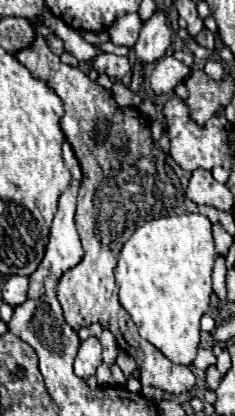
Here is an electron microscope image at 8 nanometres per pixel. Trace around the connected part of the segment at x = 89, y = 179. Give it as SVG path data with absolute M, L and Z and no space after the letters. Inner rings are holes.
M36 33L34 41L16 53L16 59L26 65L34 77L46 81L62 99L66 113L60 125L82 167L76 227L86 253L74 269L64 273L56 287L66 321L74 331L92 323L110 329L118 337L120 347L136 359L142 385L158 387L170 395L190 391L196 383L190 367L172 363L138 335L132 317L120 305L114 277L118 253L138 225L160 215L178 215L182 209L188 211L184 193L190 173L154 145L150 125L138 109L120 107L112 93L96 85L84 71L62 63L60 57L52 53L44 35Z

